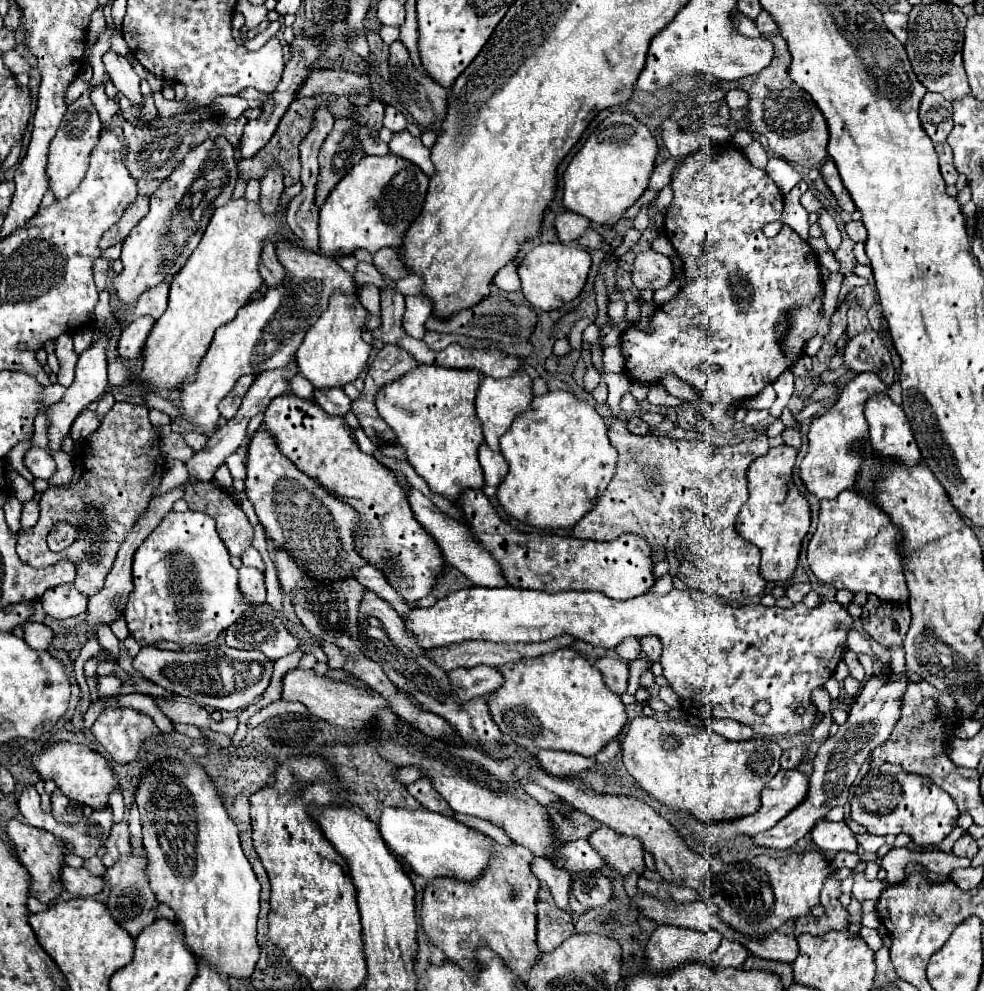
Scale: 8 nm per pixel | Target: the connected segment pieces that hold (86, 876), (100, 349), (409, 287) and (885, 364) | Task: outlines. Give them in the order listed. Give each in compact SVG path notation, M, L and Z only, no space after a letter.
M65 865L61 869L61 883L75 897L97 895L105 885L103 877L95 877L95 875L87 873L87 869L83 869L83 867L75 869L75 867L69 867L69 865Z
M101 335L99 343L91 345L85 353L79 355L77 361L77 371L75 371L75 381L73 385L67 389L67 393L63 395L63 399L59 403L55 403L49 409L49 453L57 451L61 447L63 437L69 433L71 423L75 421L75 417L93 401L97 401L105 391L107 391L107 359L105 359L105 349L107 349L107 335Z
M407 275L407 277L403 277L403 279L399 279L399 281L393 283L393 291L401 293L403 297L421 293L421 287L423 287L423 279L415 277L415 275Z
M875 331L859 333L849 341L843 349L843 365L853 373L873 371L885 381L885 385L893 385L891 355Z

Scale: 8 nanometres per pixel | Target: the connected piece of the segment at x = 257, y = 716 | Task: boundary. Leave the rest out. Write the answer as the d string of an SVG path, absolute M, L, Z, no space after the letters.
M283 699L273 702L255 713L247 722L248 728L254 728L257 724L263 723L268 718L277 715L293 713L300 715L309 715L307 708L299 702L289 702Z

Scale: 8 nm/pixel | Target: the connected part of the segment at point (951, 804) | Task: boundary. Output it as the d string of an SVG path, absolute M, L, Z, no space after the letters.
M883 763L861 779L855 789L857 811L851 817L873 835L899 835L907 833L919 847L941 843L957 827L957 805L941 787L933 785L929 777L905 773L901 765Z

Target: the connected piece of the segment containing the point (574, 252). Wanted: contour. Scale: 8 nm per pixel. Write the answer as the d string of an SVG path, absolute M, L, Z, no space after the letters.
M539 243L523 257L519 265L519 279L521 289L527 301L543 311L553 311L569 303L579 295L587 281L587 273L591 267L591 257L587 251L565 245L565 243Z

